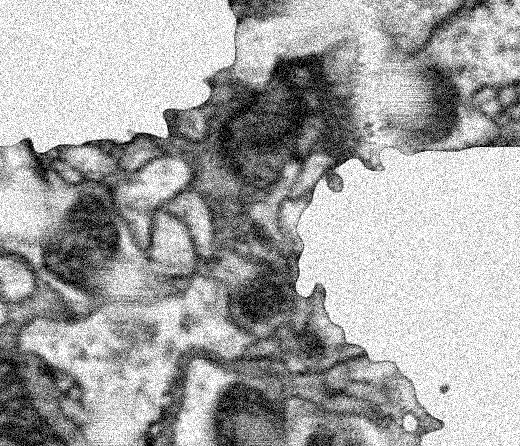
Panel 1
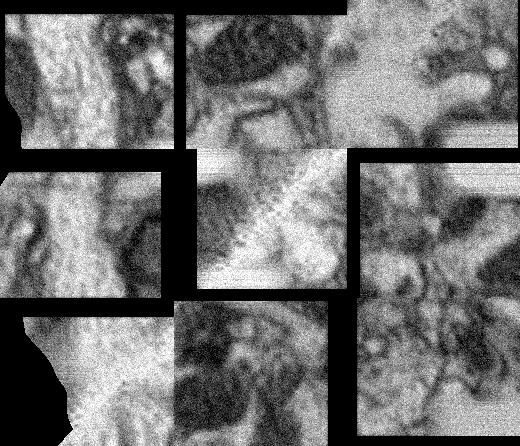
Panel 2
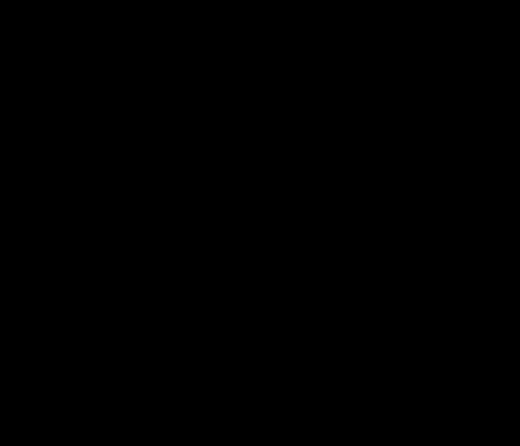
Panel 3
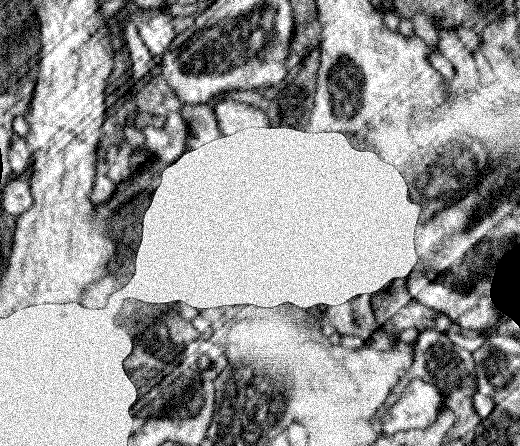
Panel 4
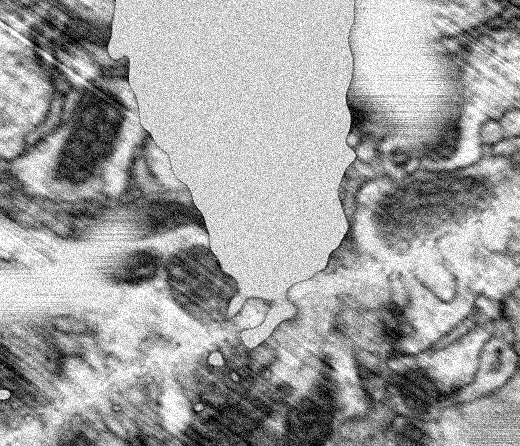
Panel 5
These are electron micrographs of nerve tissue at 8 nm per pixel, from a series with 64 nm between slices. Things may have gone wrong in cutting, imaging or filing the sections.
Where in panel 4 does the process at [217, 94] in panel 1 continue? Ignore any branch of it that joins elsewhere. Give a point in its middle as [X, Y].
[104, 188]

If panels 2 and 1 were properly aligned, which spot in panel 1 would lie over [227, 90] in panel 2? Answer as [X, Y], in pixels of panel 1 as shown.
[122, 205]

